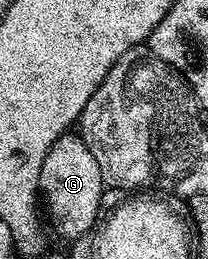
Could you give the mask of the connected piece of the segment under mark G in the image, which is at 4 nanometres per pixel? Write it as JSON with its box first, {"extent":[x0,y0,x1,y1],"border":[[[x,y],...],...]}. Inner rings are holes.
{"extent":[39,133,105,239],"border":[[[68,133],[50,147],[45,161],[42,162],[39,189],[59,236],[77,239],[90,231],[97,219],[105,188],[97,161],[80,136]]]}

